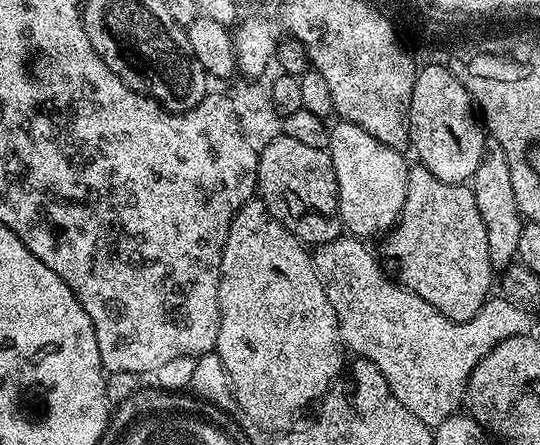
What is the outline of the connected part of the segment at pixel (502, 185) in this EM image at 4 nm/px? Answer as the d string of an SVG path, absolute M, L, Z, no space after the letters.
M486 136L485 150L479 159L479 167L475 167L471 188L475 195L475 204L479 206L483 227L487 227L489 262L494 271L500 271L517 261L519 231L523 218L519 211L519 203L515 203L515 187L511 187L511 166L507 163L507 155L503 147L499 147L499 139Z

